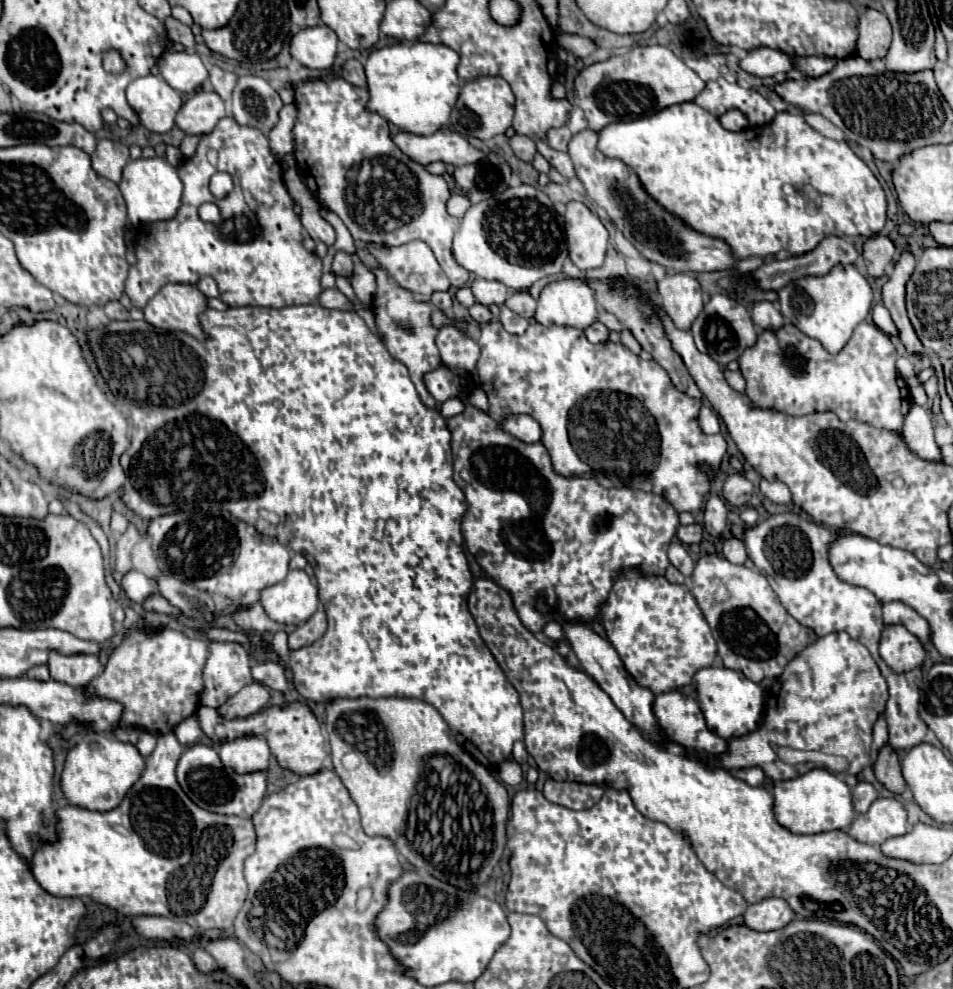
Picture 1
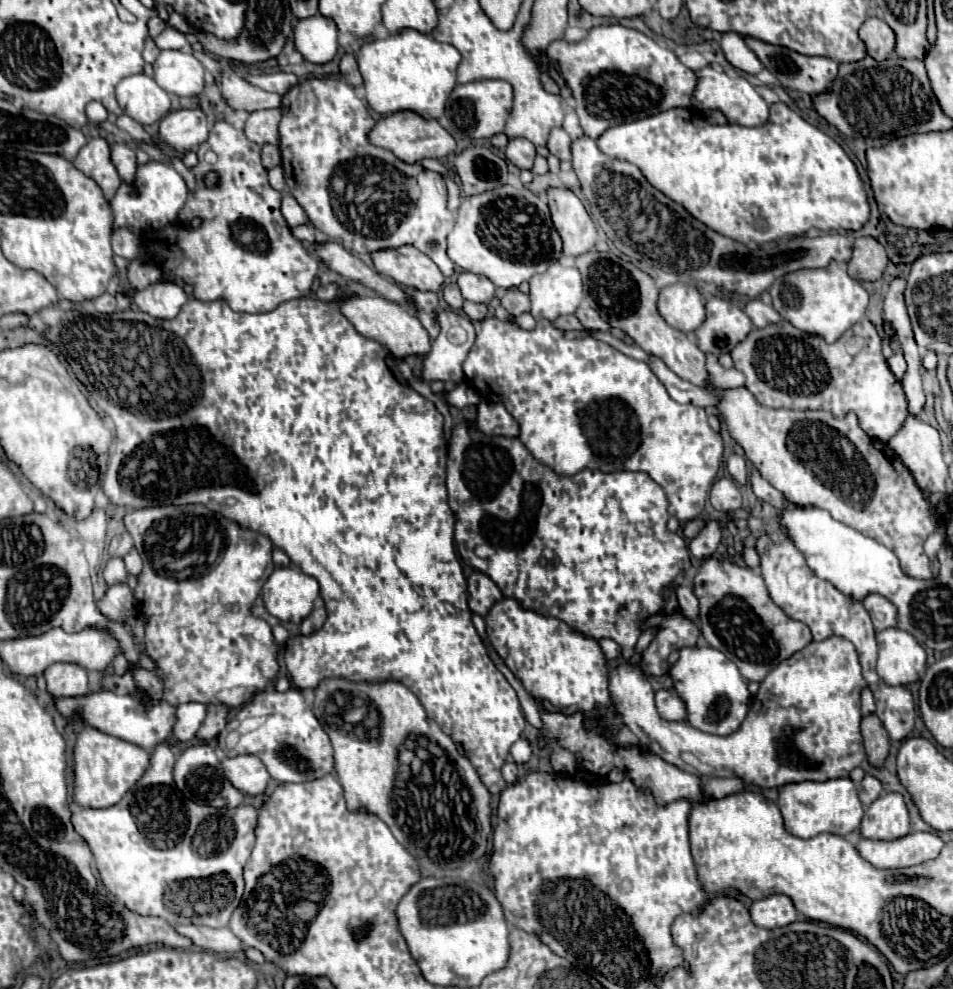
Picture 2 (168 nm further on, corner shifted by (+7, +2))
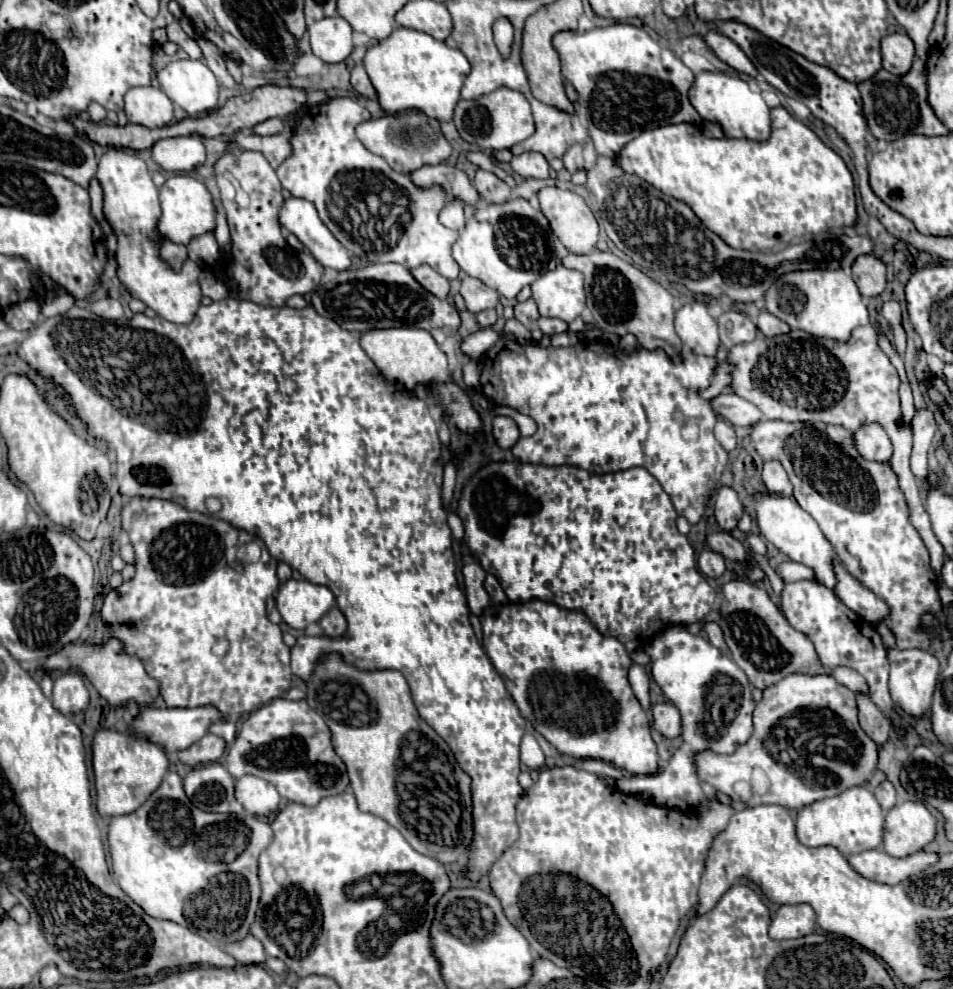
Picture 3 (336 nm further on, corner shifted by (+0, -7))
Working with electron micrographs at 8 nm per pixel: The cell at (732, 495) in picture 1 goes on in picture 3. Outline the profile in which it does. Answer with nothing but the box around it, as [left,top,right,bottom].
[714,487,744,531]

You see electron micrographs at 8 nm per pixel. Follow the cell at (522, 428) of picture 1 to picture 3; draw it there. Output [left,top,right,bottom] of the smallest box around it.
[492,417,520,449]

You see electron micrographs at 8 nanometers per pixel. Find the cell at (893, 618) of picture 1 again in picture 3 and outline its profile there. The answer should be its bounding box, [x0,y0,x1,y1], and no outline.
[834,567,890,625]

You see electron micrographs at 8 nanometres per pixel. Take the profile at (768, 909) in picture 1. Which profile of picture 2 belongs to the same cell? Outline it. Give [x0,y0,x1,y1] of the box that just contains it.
[751,894,799,928]

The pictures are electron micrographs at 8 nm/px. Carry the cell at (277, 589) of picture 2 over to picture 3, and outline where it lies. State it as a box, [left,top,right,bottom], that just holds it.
[276,579,332,629]

